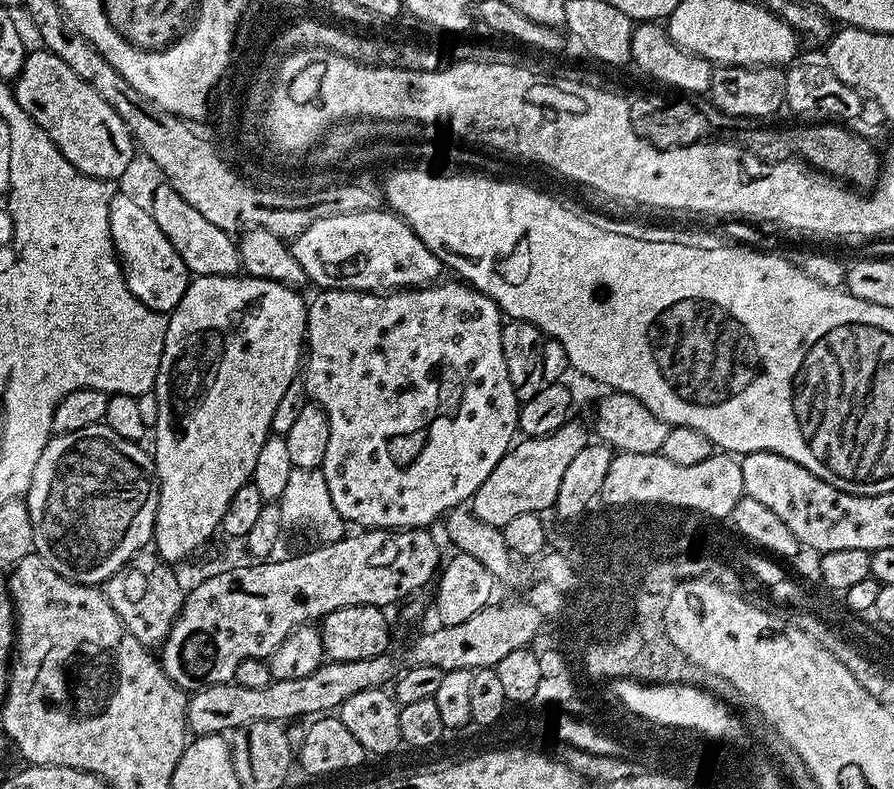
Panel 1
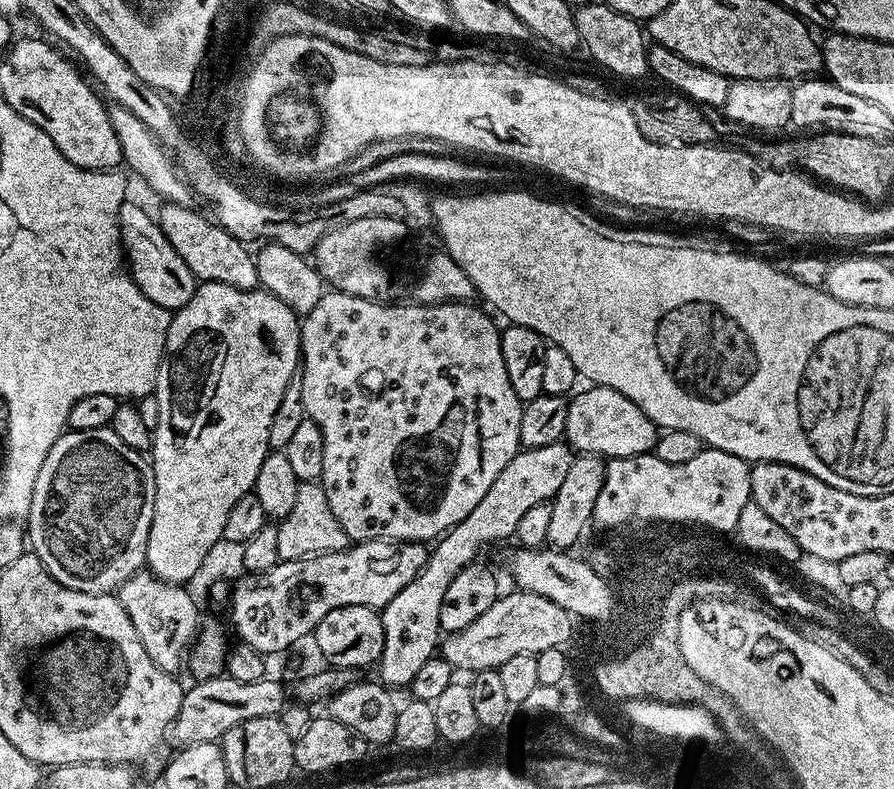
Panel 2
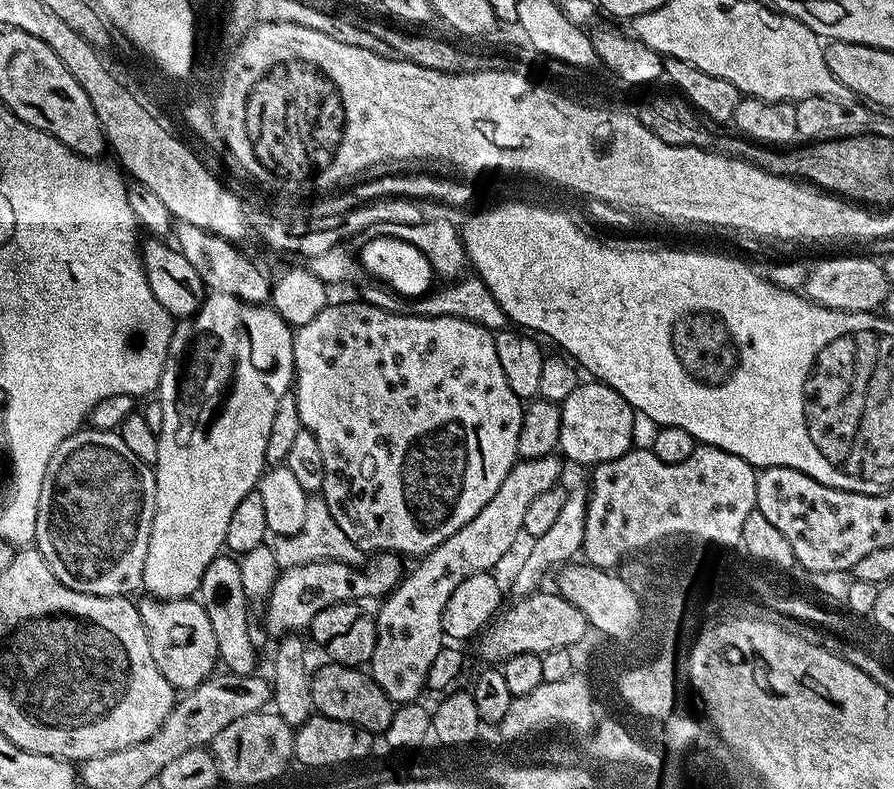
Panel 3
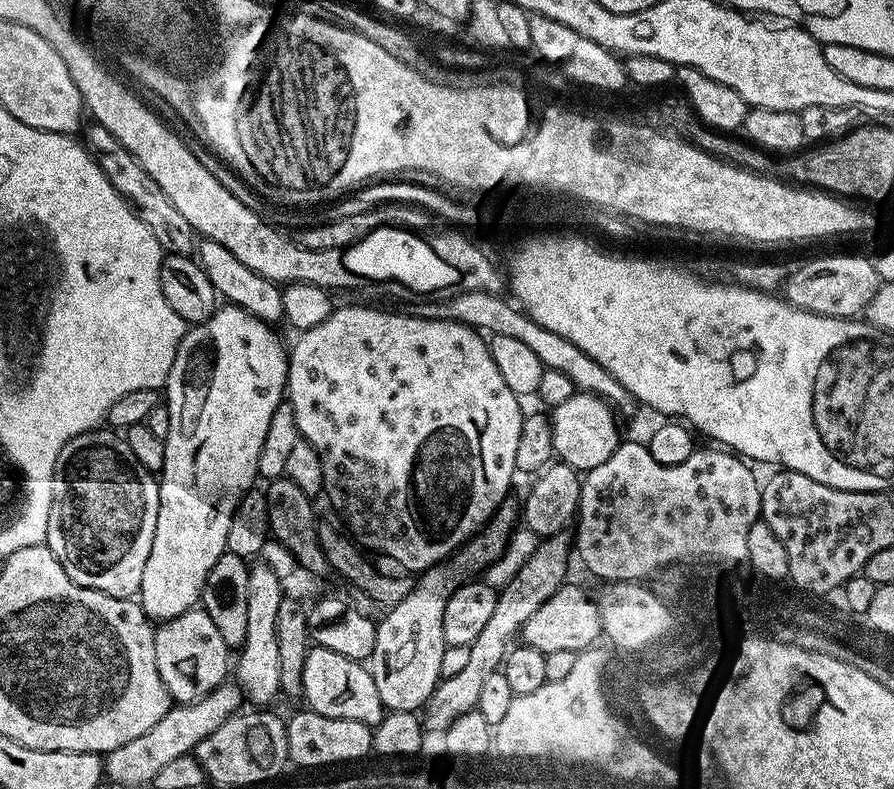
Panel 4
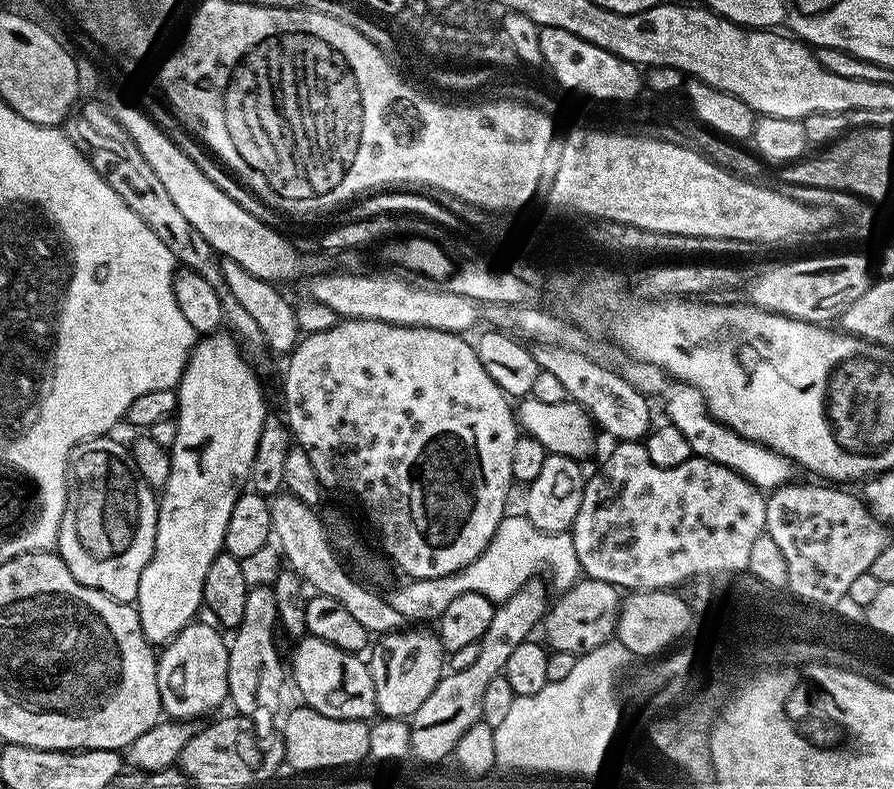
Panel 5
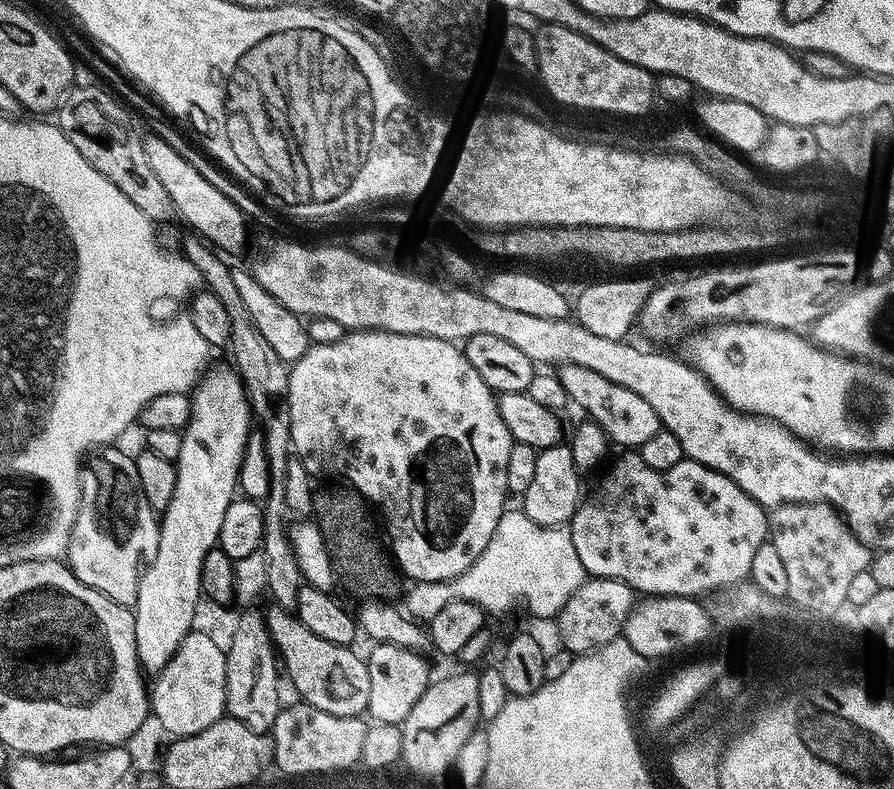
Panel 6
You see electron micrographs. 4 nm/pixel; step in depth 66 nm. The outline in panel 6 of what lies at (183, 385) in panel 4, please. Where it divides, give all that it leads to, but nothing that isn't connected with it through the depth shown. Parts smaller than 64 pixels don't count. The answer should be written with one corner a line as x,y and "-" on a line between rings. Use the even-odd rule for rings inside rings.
209,367
190,393
192,413
187,426
182,429
182,450
174,462
174,498
170,498
170,506
158,520
160,537
156,557
145,567
140,578
138,598
134,605
134,638
138,646
140,667
148,674
159,674
168,665
180,643
192,631
191,619
194,617
194,608
202,597
202,562
206,554
210,554
210,550
217,547
226,506
230,506
230,502
238,496
240,463
244,457
248,433
254,428
254,417
252,408
248,405
248,395
244,392
244,384
240,380
240,373
235,367
227,367

